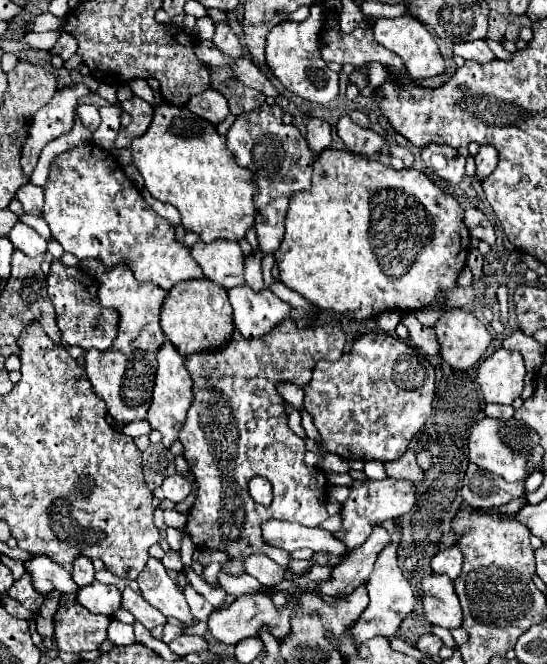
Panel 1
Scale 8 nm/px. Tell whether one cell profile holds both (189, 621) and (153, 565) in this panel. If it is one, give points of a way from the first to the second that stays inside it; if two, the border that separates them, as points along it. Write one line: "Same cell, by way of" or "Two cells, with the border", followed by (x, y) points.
Same cell, by way of (179, 613)

